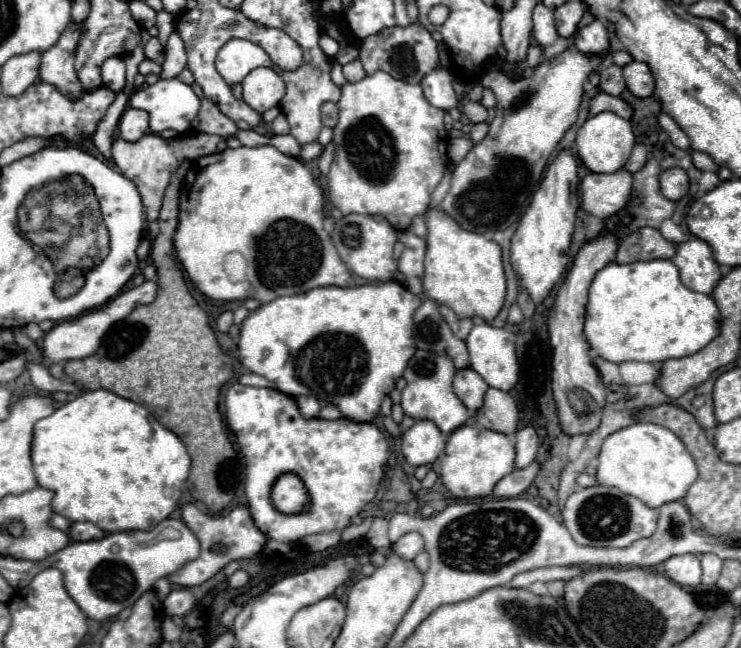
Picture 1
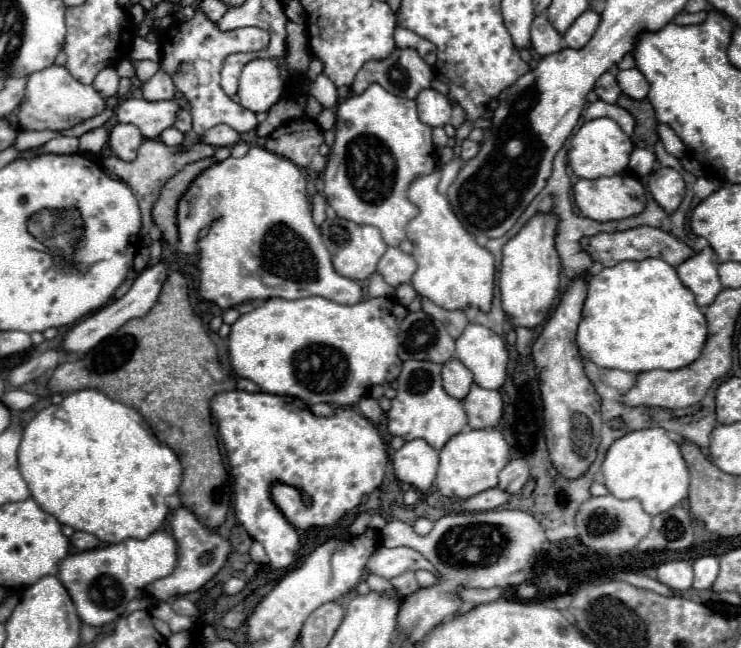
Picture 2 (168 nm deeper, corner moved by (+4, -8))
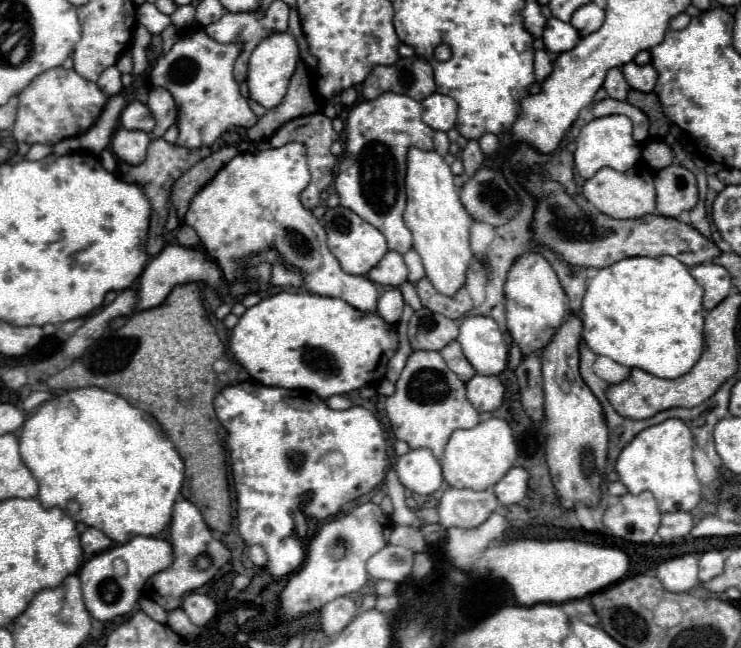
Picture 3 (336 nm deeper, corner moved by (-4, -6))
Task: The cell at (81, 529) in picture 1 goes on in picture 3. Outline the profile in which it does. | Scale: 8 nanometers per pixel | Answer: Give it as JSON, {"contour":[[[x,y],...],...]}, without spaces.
{"contour":[[[87,528],[87,530],[83,532],[83,536],[81,536],[81,546],[83,546],[83,552],[85,552],[87,556],[95,556],[95,554],[111,548],[111,546],[113,546],[113,540],[107,538],[107,536],[105,536],[101,530],[97,530],[97,528]]]}

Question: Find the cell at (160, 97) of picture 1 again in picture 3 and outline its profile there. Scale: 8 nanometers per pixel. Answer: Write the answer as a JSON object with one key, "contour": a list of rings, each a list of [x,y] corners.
{"contour":[[[131,102],[121,112],[121,126],[127,130],[153,130],[153,116],[149,116],[149,108],[141,102]]]}

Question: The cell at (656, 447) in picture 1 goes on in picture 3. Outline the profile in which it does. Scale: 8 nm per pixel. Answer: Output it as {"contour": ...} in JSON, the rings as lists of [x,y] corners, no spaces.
{"contour":[[[669,418],[639,432],[619,454],[615,470],[631,494],[641,494],[645,490],[653,492],[661,512],[689,512],[701,500],[701,482],[693,466],[693,444],[695,438],[689,426],[679,418]]]}

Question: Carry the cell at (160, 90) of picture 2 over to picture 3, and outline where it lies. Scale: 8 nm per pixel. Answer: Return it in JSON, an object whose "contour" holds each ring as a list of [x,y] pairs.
{"contour":[[[153,88],[149,92],[147,108],[151,110],[151,114],[155,118],[155,128],[151,134],[153,134],[153,138],[161,138],[167,132],[167,128],[173,126],[177,120],[173,96],[169,96],[169,92],[165,92],[163,88]]]}

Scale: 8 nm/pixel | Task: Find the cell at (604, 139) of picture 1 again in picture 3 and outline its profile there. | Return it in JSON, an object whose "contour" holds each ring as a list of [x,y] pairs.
{"contour":[[[621,114],[595,118],[589,124],[585,124],[577,136],[577,148],[573,152],[575,168],[577,168],[579,176],[587,180],[601,168],[613,168],[619,172],[633,168],[637,164],[637,160],[641,158],[641,146],[639,146],[639,142],[633,140],[631,132],[633,132],[631,120]]]}

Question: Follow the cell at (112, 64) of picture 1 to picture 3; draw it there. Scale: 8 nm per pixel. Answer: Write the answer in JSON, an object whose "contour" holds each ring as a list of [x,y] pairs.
{"contour":[[[109,66],[97,80],[97,86],[101,88],[101,92],[105,92],[107,96],[115,96],[123,90],[123,84],[121,84],[121,74],[117,70],[117,66]]]}

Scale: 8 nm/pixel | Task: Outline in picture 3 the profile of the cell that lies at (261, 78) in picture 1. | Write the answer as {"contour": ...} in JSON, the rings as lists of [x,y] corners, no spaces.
{"contour":[[[271,32],[267,38],[263,38],[257,44],[257,48],[253,50],[249,58],[249,72],[247,72],[249,96],[267,110],[275,108],[283,100],[299,60],[301,60],[301,52],[299,52],[295,36],[291,32]]]}

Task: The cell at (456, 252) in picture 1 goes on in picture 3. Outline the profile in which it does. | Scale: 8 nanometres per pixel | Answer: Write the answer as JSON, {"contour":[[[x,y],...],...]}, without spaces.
{"contour":[[[409,148],[405,192],[407,210],[403,220],[413,234],[413,248],[421,256],[431,284],[441,294],[453,296],[465,284],[465,272],[473,258],[469,248],[469,228],[473,218],[465,212],[459,200],[459,190],[453,184],[453,172],[435,150]]]}

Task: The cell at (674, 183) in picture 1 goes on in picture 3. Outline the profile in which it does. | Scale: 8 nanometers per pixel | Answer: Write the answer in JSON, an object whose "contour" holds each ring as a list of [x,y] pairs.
{"contour":[[[671,164],[669,168],[657,172],[655,194],[655,212],[673,218],[677,218],[685,210],[695,208],[699,200],[695,176],[679,164]]]}

